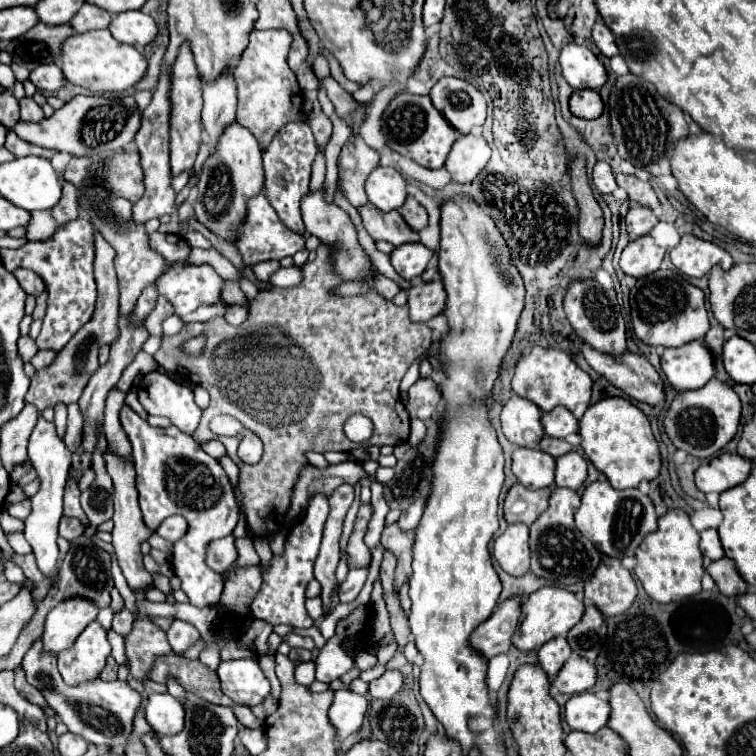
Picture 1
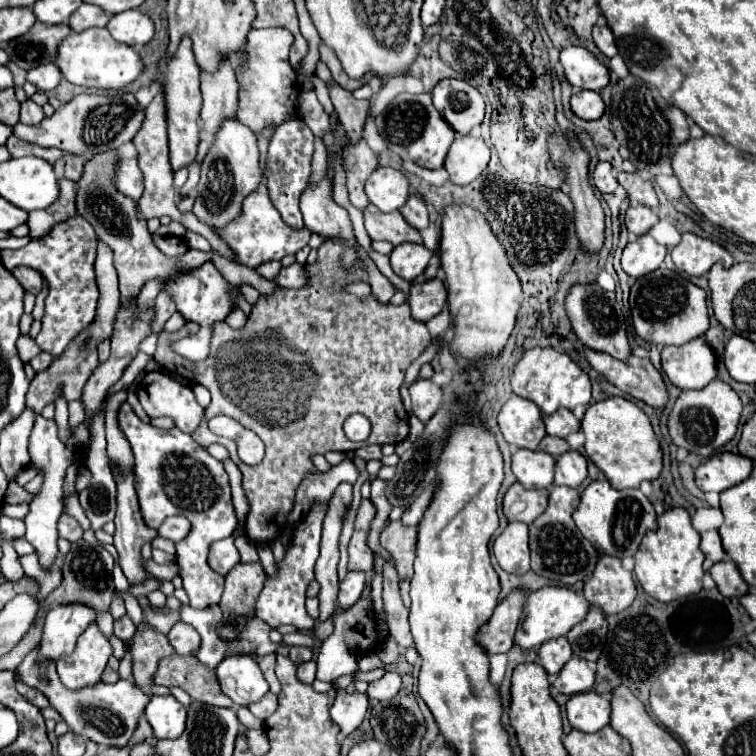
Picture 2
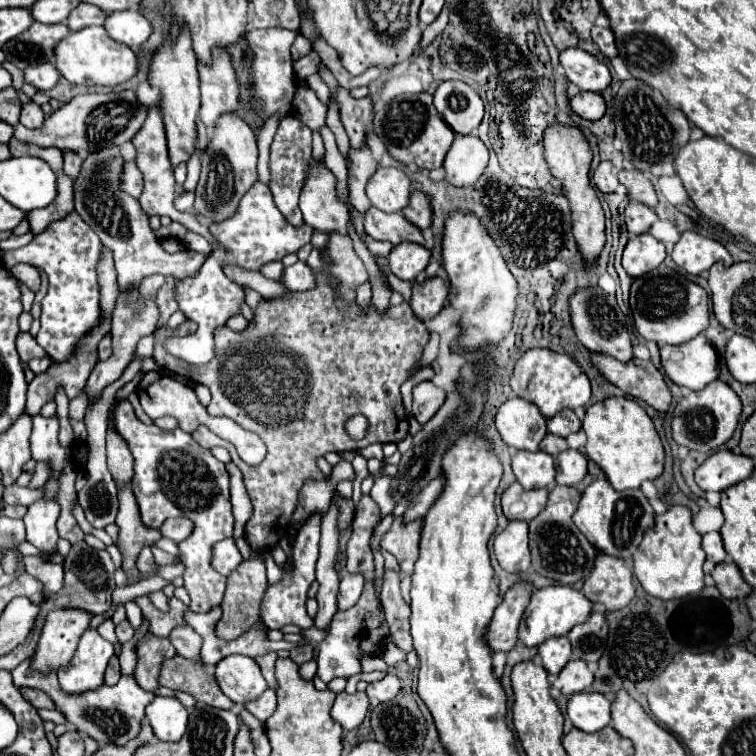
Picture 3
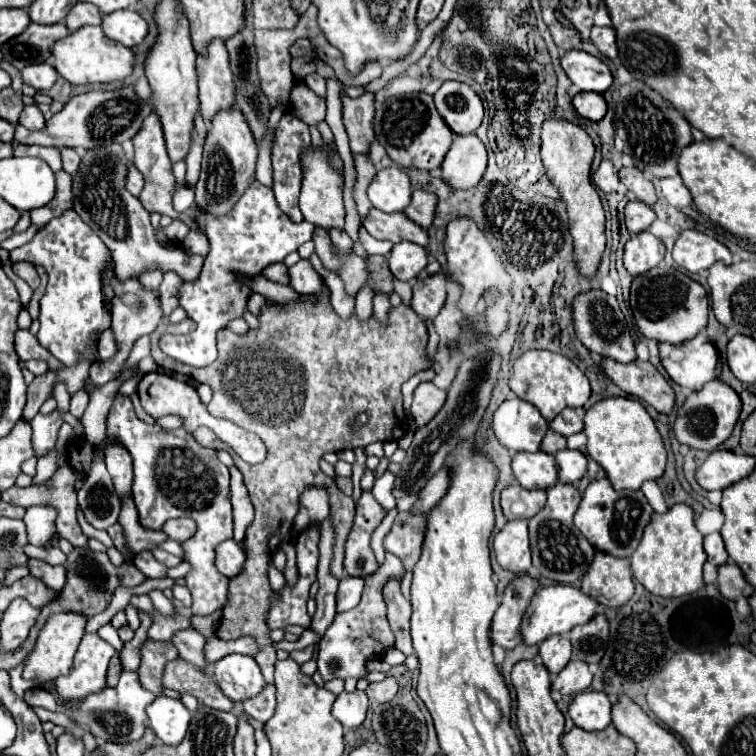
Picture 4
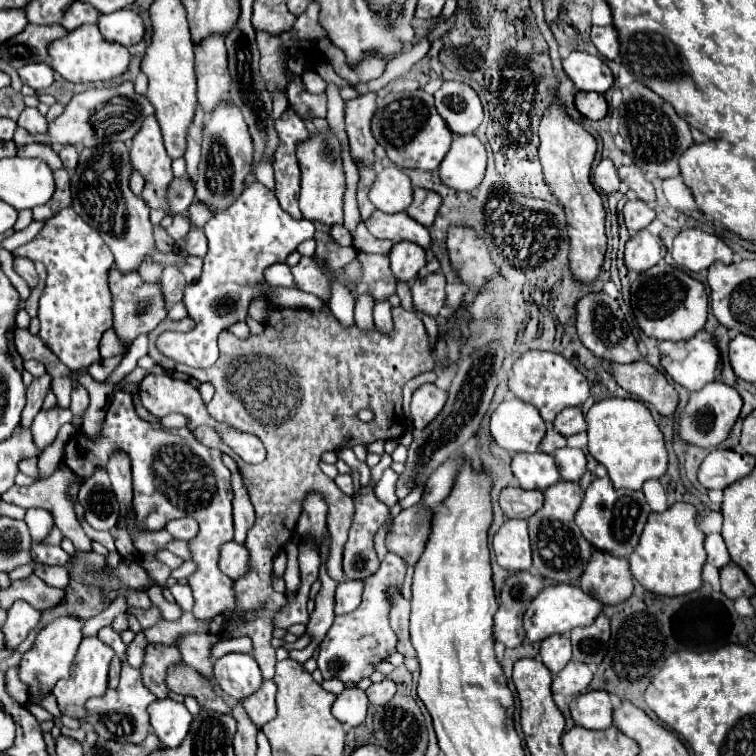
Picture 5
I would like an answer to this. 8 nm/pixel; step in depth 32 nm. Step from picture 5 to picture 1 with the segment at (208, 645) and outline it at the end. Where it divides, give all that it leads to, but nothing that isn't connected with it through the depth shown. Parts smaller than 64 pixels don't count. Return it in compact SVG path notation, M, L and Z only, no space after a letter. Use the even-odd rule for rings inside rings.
M174 620L166 636L174 652L186 652L188 648L192 648L192 644L196 644L196 640L200 640L198 630L192 624L182 622L182 620Z

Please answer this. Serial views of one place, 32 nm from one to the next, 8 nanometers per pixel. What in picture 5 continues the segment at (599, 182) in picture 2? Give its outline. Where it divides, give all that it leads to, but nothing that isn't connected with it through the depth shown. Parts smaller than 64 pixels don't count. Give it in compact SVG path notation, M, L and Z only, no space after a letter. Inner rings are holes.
M602 160L602 162L596 166L592 178L594 178L594 184L596 184L604 194L616 192L618 186L620 186L618 170L616 170L616 166L612 164L612 160Z

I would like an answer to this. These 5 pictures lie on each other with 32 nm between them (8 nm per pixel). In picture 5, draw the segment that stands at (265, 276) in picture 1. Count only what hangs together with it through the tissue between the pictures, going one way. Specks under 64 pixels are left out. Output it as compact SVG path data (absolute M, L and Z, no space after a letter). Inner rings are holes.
M274 264L264 272L264 276L272 286L284 286L284 288L294 288L296 286L288 264Z

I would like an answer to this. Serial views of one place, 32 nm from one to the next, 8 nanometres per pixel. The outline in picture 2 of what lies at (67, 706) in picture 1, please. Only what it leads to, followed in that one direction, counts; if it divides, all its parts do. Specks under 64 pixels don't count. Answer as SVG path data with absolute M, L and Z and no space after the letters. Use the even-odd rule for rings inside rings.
M38 648L32 650L24 662L16 668L16 680L44 692L50 700L50 704L60 712L60 716L64 718L64 722L70 726L72 732L94 740L100 746L116 746L116 748L124 748L130 738L134 736L136 728L138 728L138 718L144 714L146 704L150 702L150 694L146 694L142 688L138 688L134 682L130 680L118 680L116 684L96 684L92 688L82 688L82 690L68 690L60 684L58 674L56 674L56 666L54 664L36 664L38 660Z

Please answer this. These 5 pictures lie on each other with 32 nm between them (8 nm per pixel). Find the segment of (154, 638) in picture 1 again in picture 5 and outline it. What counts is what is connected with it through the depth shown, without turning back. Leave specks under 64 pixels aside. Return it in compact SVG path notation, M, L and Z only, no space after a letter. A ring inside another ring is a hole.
M148 644L144 664L142 664L142 680L158 698L168 698L166 674L172 664L180 664L180 650L174 646Z

